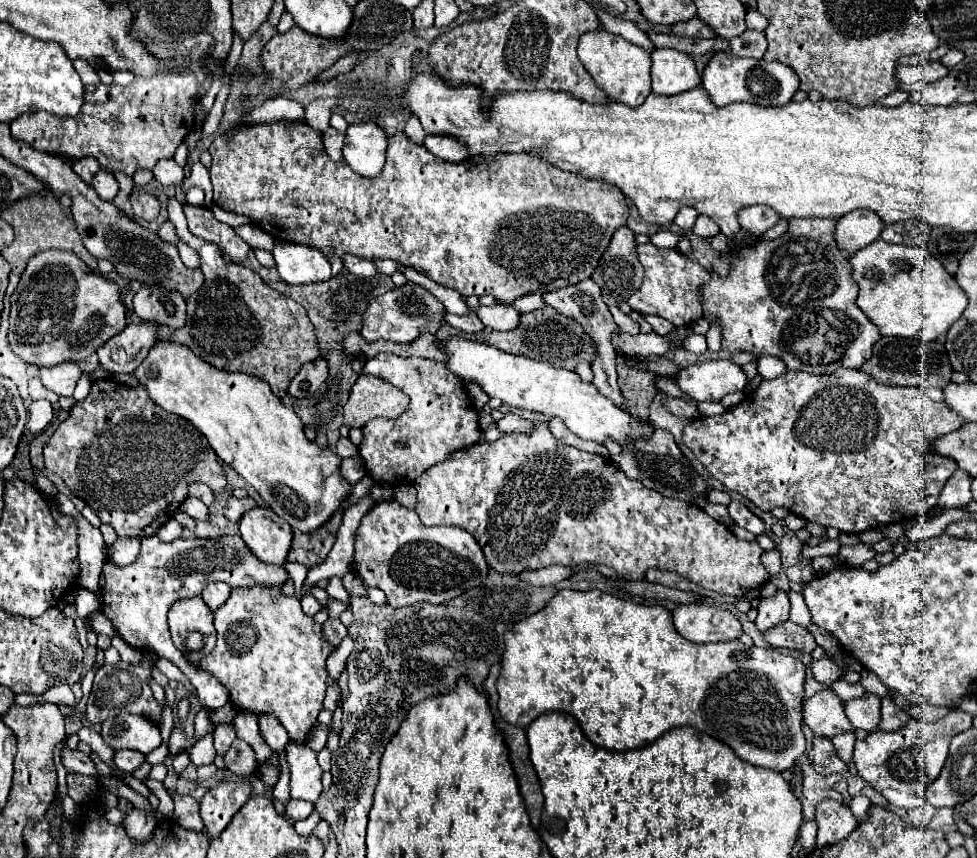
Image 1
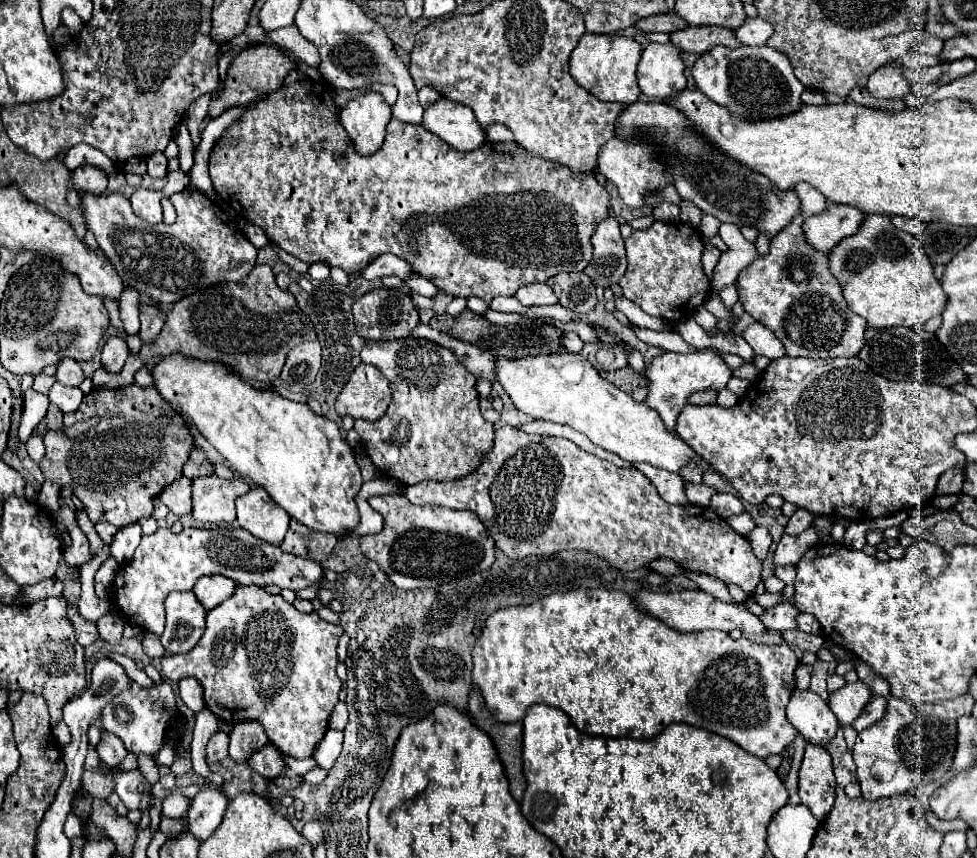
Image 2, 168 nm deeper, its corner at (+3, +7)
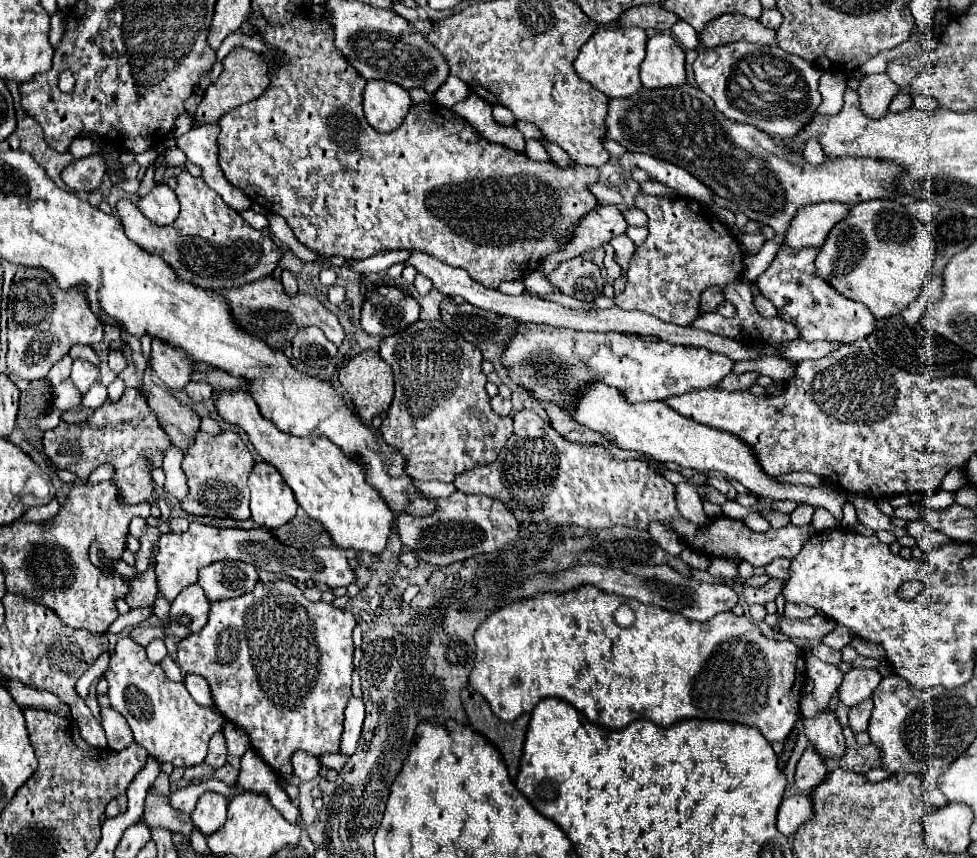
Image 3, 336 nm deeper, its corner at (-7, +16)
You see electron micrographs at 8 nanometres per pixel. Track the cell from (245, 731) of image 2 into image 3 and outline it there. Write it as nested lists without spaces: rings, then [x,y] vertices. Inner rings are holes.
[[[225,724],[223,732],[227,740],[227,750],[231,756],[243,756],[249,750],[249,736],[245,736],[241,728],[233,728],[233,724]]]

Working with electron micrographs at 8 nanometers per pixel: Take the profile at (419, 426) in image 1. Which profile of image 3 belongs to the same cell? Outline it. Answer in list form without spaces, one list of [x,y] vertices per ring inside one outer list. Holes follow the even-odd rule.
[[[419,320],[401,334],[383,338],[379,354],[395,374],[395,396],[379,430],[383,440],[405,456],[405,472],[411,478],[453,482],[457,474],[497,460],[507,438],[513,434],[513,420],[509,416],[501,418],[489,408],[491,398],[485,390],[487,376],[481,370],[483,356],[477,346],[457,336],[443,322]]]

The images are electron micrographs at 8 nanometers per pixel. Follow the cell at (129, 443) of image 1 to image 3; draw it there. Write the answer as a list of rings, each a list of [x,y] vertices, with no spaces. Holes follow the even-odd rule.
[[[127,388],[117,402],[105,400],[87,420],[79,424],[59,422],[57,428],[43,434],[45,454],[59,468],[73,472],[81,480],[87,480],[95,468],[111,464],[115,470],[113,484],[117,484],[125,504],[151,502],[155,494],[151,484],[151,466],[161,468],[165,450],[169,446],[169,434],[163,430],[157,414],[149,408],[143,392],[137,388]]]

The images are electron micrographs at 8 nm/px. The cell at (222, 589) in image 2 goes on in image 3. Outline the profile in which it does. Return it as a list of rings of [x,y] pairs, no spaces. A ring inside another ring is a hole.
[[[225,560],[199,570],[199,586],[211,602],[243,596],[253,590],[255,582],[257,570],[245,562]]]

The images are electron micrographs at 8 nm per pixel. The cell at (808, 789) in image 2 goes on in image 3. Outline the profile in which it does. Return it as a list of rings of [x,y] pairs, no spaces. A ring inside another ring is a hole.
[[[807,748],[797,764],[795,786],[801,792],[811,792],[813,788],[817,788],[817,784],[821,784],[821,780],[825,780],[825,776],[829,776],[825,760],[821,760],[821,756],[813,752],[813,748]]]

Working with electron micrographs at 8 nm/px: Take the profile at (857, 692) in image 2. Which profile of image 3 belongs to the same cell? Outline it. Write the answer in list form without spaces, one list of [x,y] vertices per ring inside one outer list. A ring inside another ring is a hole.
[[[851,668],[845,674],[843,684],[839,686],[839,698],[847,708],[853,708],[859,702],[871,698],[879,682],[881,682],[881,674],[877,670]]]

